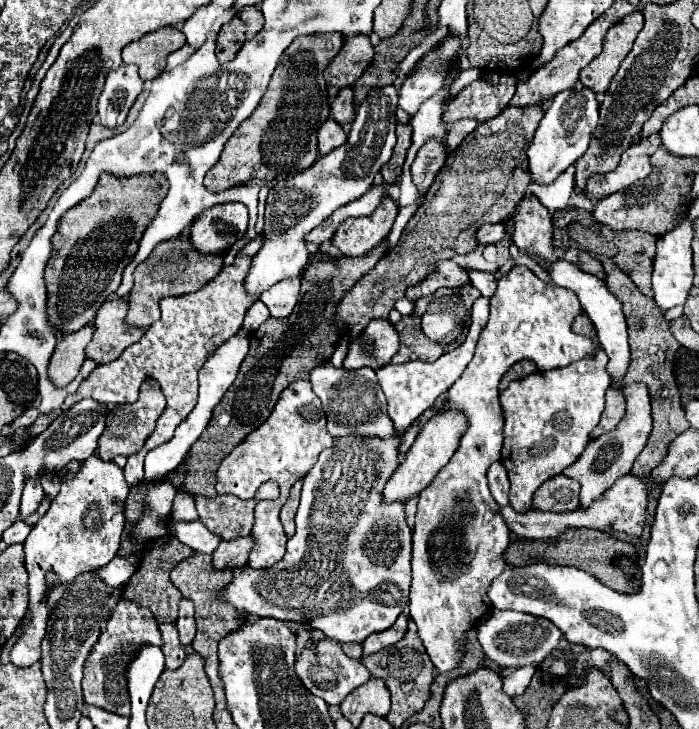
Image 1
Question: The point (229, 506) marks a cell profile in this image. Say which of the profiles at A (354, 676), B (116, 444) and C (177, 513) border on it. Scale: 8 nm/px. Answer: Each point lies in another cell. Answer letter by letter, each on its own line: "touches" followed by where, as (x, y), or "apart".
A: apart
B: apart
C: touches (196, 508)

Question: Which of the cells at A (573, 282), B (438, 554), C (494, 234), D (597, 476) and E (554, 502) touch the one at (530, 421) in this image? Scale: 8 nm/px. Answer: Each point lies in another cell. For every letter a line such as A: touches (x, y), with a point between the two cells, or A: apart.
A: touches (607, 360)
B: touches (502, 426)
C: apart
D: touches (578, 456)
E: touches (540, 485)

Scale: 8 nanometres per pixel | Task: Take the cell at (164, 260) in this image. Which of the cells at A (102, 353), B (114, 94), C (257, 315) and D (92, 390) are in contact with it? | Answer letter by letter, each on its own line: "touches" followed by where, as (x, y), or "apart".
A: touches (126, 314)
B: apart
C: apart
D: touches (181, 295)

